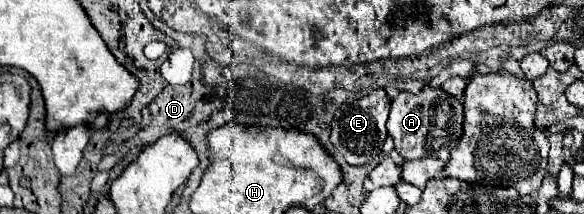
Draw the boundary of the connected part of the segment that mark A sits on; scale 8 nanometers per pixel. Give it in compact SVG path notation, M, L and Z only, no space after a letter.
M424 86L420 94L400 92L390 104L390 116L386 122L388 134L394 138L394 148L404 160L420 160L420 158L438 158L448 160L450 150L462 136L464 122L464 106L458 98L446 94L442 88Z

